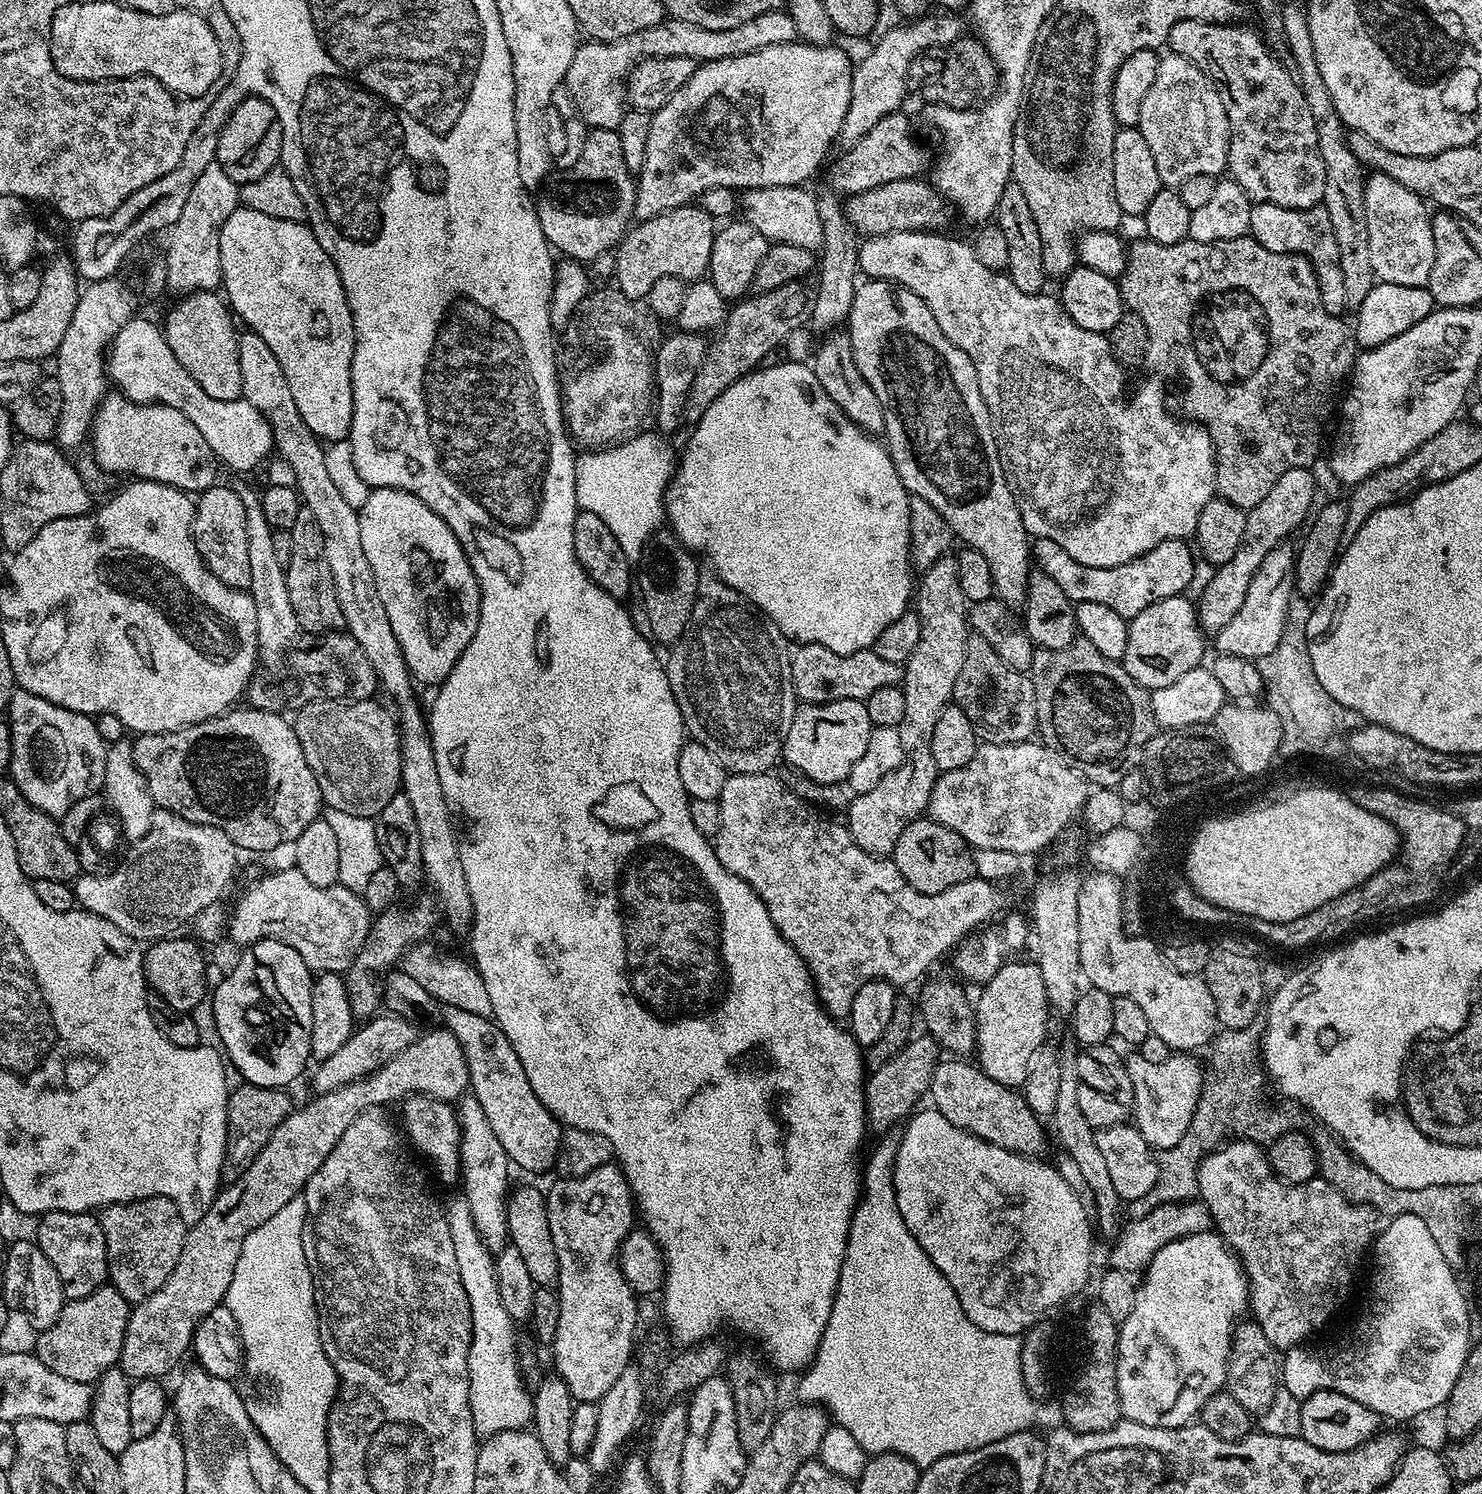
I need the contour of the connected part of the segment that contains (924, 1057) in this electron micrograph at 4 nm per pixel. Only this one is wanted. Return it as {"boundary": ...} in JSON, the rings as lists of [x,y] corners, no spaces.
{"boundary":[[[919,1036],[909,1040],[901,1052],[894,1054],[894,1058],[886,1062],[886,1066],[874,1070],[867,1077],[864,1086],[864,1105],[868,1111],[868,1126],[873,1133],[887,1133],[901,1122],[907,1121],[917,1107],[915,1104],[929,1095],[935,1068],[942,1060],[942,1049],[931,1036]]]}

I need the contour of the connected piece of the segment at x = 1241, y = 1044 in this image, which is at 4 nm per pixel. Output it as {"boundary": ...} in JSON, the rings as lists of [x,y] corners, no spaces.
{"boundary":[[[1264,1025],[1222,1028],[1217,1031],[1208,1052],[1210,1066],[1205,1073],[1194,1118],[1178,1144],[1163,1149],[1157,1155],[1159,1178],[1154,1188],[1142,1199],[1134,1199],[1125,1205],[1124,1214],[1129,1221],[1144,1218],[1160,1205],[1195,1199],[1199,1195],[1197,1170],[1201,1162],[1225,1143],[1228,1134],[1235,1131],[1230,1135],[1238,1135],[1261,1146],[1270,1146],[1288,1131],[1299,1131],[1303,1127],[1301,1124],[1306,1114],[1295,1102],[1281,1103],[1275,1116],[1250,1116],[1264,1092],[1264,1084],[1266,1088],[1266,1074],[1260,1067],[1263,1036]]]}

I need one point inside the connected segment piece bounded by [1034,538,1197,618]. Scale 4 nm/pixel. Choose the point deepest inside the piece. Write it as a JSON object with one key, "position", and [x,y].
{"position":[1163,572]}

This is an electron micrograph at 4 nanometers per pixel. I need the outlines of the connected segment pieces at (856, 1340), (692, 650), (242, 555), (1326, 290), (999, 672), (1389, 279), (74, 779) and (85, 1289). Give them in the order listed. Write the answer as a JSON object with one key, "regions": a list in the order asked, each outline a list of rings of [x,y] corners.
{"regions":[[[[889,1131],[879,1137],[880,1145],[869,1156],[867,1153],[866,1163],[862,1168],[862,1195],[856,1206],[856,1213],[852,1215],[852,1225],[848,1231],[848,1245],[838,1278],[834,1306],[830,1310],[828,1325],[822,1334],[822,1342],[818,1346],[816,1356],[803,1375],[799,1377],[801,1380],[796,1384],[796,1392],[800,1395],[797,1397],[801,1401],[819,1404],[837,1425],[844,1427],[854,1436],[854,1441],[858,1442],[858,1446],[864,1448],[868,1454],[881,1452],[902,1454],[907,1460],[914,1462],[917,1468],[923,1470],[934,1462],[938,1462],[938,1458],[946,1458],[950,1454],[990,1446],[990,1442],[998,1442],[1010,1434],[1029,1431],[1036,1420],[1037,1401],[1028,1393],[1028,1387],[1024,1385],[1022,1378],[1021,1337],[990,1334],[986,1330],[974,1326],[974,1322],[970,1322],[970,1318],[966,1318],[966,1314],[962,1310],[962,1302],[958,1302],[958,1294],[954,1294],[950,1282],[946,1282],[946,1278],[938,1270],[938,1266],[934,1266],[934,1262],[926,1254],[926,1250],[922,1250],[922,1246],[918,1246],[914,1234],[910,1234],[910,1230],[906,1230],[906,1222],[902,1222],[902,1214],[898,1210],[896,1201],[896,1191],[892,1185],[900,1138],[899,1131]]],[[[704,570],[701,571],[698,578],[698,594],[694,602],[694,610],[690,614],[690,622],[679,640],[671,645],[669,652],[672,653],[669,654],[668,660],[666,656],[666,671],[668,673],[668,681],[670,682],[670,690],[678,702],[678,710],[684,719],[685,733],[695,743],[706,746],[706,750],[710,750],[710,754],[714,754],[714,758],[718,758],[718,762],[722,762],[722,766],[729,773],[754,774],[755,772],[768,772],[771,769],[771,764],[775,760],[779,761],[781,759],[784,743],[786,742],[786,734],[790,730],[790,722],[794,722],[798,707],[794,682],[792,681],[790,641],[787,636],[783,636],[780,633],[780,627],[769,616],[765,616],[757,604],[751,604],[746,597],[738,594],[738,590],[726,586],[726,582],[722,582],[715,572]]],[[[213,486],[199,493],[195,501],[196,517],[192,523],[192,537],[196,539],[196,549],[209,570],[226,586],[246,590],[250,586],[250,557],[246,546],[246,510],[242,510],[242,498],[238,498],[235,487]]],[[[1253,203],[1248,231],[1253,240],[1266,246],[1266,250],[1274,250],[1278,254],[1305,256],[1316,271],[1326,310],[1330,310],[1332,316],[1345,315],[1346,297],[1342,283],[1342,262],[1338,262],[1338,242],[1334,238],[1334,226],[1330,226],[1330,214],[1326,214],[1322,206],[1294,210],[1286,206]]],[[[969,635],[966,658],[958,682],[954,682],[953,701],[970,718],[977,737],[986,744],[1022,744],[1037,731],[1036,699],[1031,675],[1014,670],[998,658],[986,638]]],[[[1372,172],[1364,181],[1364,201],[1366,202],[1366,234],[1370,234],[1370,258],[1374,261],[1374,274],[1382,284],[1394,286],[1414,286],[1423,288],[1434,270],[1434,230],[1432,216],[1427,212],[1425,201],[1418,194],[1406,190],[1406,186],[1386,178],[1386,174]]],[[[18,690],[10,698],[10,706],[6,719],[12,723],[12,772],[10,778],[22,790],[26,802],[30,806],[38,806],[47,816],[59,818],[78,802],[78,798],[99,793],[104,787],[107,752],[102,734],[98,734],[93,717],[84,716],[81,712],[66,710],[54,702],[46,702],[46,698],[38,698],[34,694]]],[[[46,1212],[39,1217],[34,1242],[58,1270],[65,1301],[86,1298],[105,1287],[108,1280],[106,1238],[99,1219],[92,1212]]]]}

